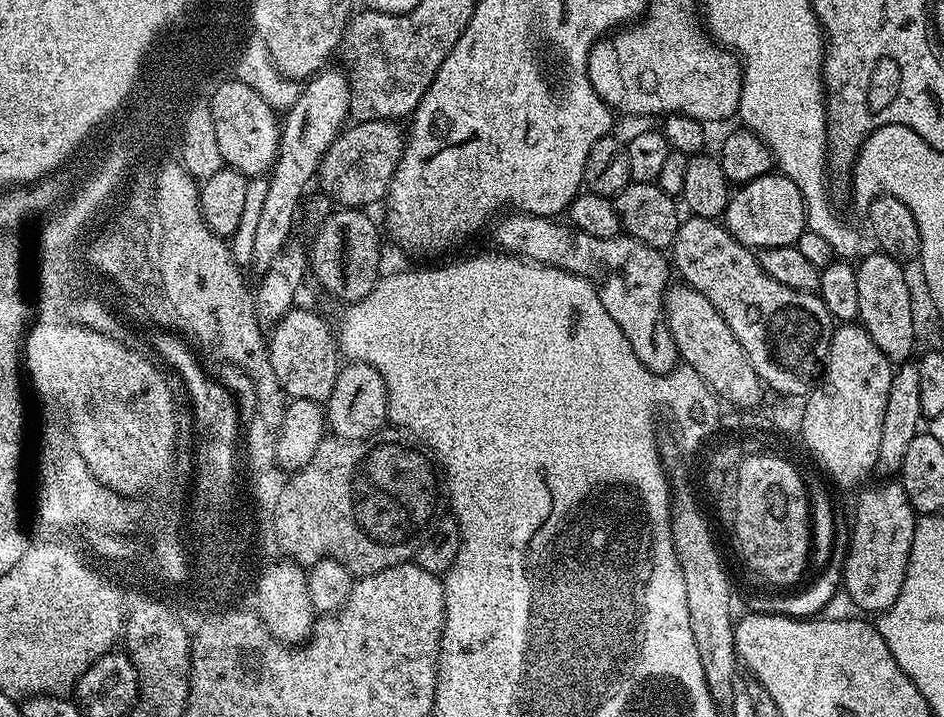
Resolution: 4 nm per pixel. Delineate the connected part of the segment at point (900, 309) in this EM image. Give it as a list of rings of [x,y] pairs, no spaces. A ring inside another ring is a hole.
[[[872,250],[861,264],[855,265],[859,323],[866,334],[874,338],[874,346],[878,346],[878,350],[882,350],[882,354],[886,354],[886,358],[893,362],[907,361],[916,344],[916,316],[912,313],[912,292],[908,289],[904,268],[901,261],[879,250]]]

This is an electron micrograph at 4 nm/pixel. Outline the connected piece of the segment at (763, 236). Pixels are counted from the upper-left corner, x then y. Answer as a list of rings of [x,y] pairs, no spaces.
[[[771,172],[733,191],[722,222],[740,244],[753,250],[792,245],[807,231],[807,203],[792,179],[784,173]]]

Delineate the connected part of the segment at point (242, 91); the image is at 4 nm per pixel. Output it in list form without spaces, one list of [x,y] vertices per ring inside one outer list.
[[[224,81],[216,85],[214,132],[218,134],[218,148],[229,168],[236,168],[244,176],[255,178],[271,173],[280,149],[281,121],[275,112],[246,82]]]

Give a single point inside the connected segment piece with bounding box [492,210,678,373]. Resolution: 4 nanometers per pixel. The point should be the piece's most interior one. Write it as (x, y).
(631, 278)

